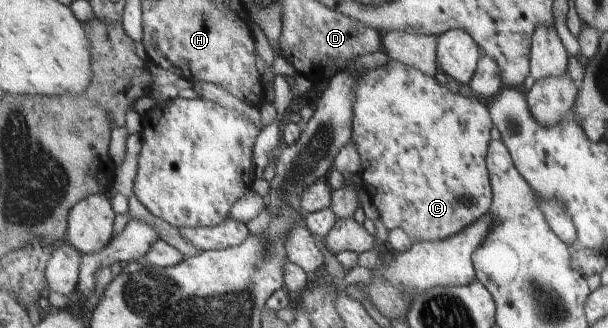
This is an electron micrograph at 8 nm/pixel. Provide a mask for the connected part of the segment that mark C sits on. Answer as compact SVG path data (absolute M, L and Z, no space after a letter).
M391 59L386 66L366 71L364 76L358 78L358 84L354 88L354 132L353 141L360 152L360 160L362 160L362 169L360 176L365 183L365 190L370 197L371 202L377 208L379 219L384 227L389 231L395 228L404 230L408 237L413 233L417 238L411 238L412 243L422 242L440 242L446 240L454 234L460 234L462 230L466 230L470 224L474 224L476 220L480 220L482 216L486 216L491 212L493 206L493 181L491 180L490 170L488 168L488 155L490 152L491 138L490 130L494 128L495 123L490 116L490 109L484 106L480 100L475 97L466 98L460 93L452 92L442 86L434 76L424 74L416 68L410 68L402 62Z

